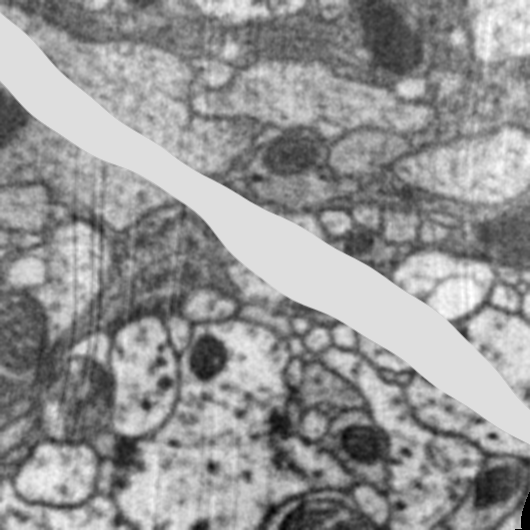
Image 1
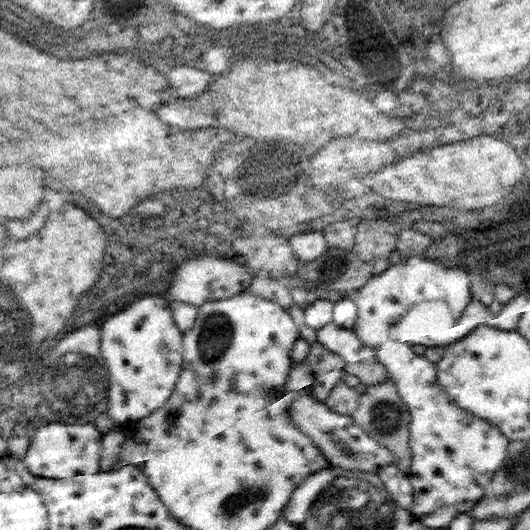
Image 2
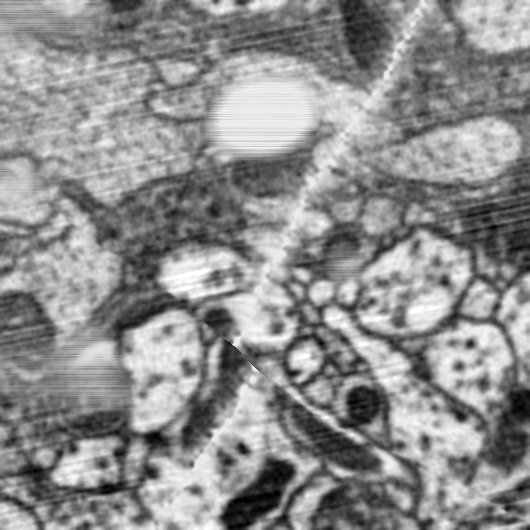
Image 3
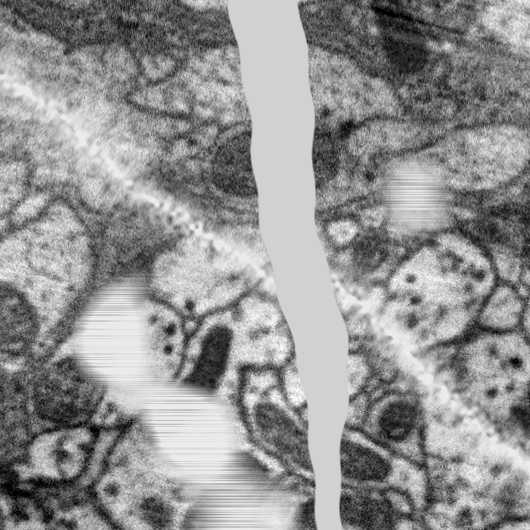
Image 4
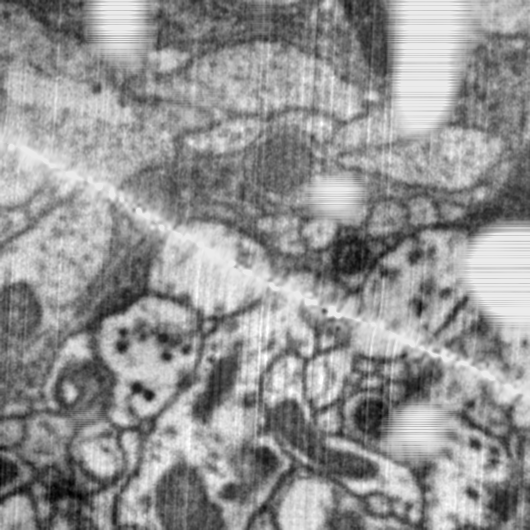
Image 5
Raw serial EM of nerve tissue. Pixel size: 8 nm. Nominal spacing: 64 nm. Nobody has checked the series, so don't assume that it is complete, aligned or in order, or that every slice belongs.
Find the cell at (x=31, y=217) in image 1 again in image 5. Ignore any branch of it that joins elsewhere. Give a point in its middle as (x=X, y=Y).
(x=6, y=175)

